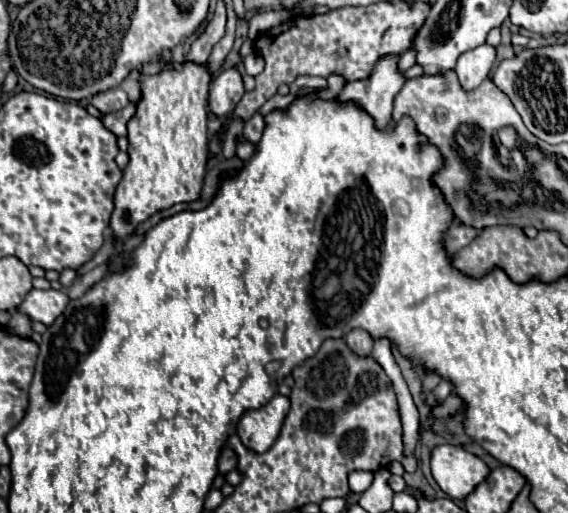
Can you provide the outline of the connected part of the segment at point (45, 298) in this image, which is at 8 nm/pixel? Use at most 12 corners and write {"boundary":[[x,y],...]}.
{"boundary":[[31,289],[19,311],[51,325],[65,311],[63,291]]}

